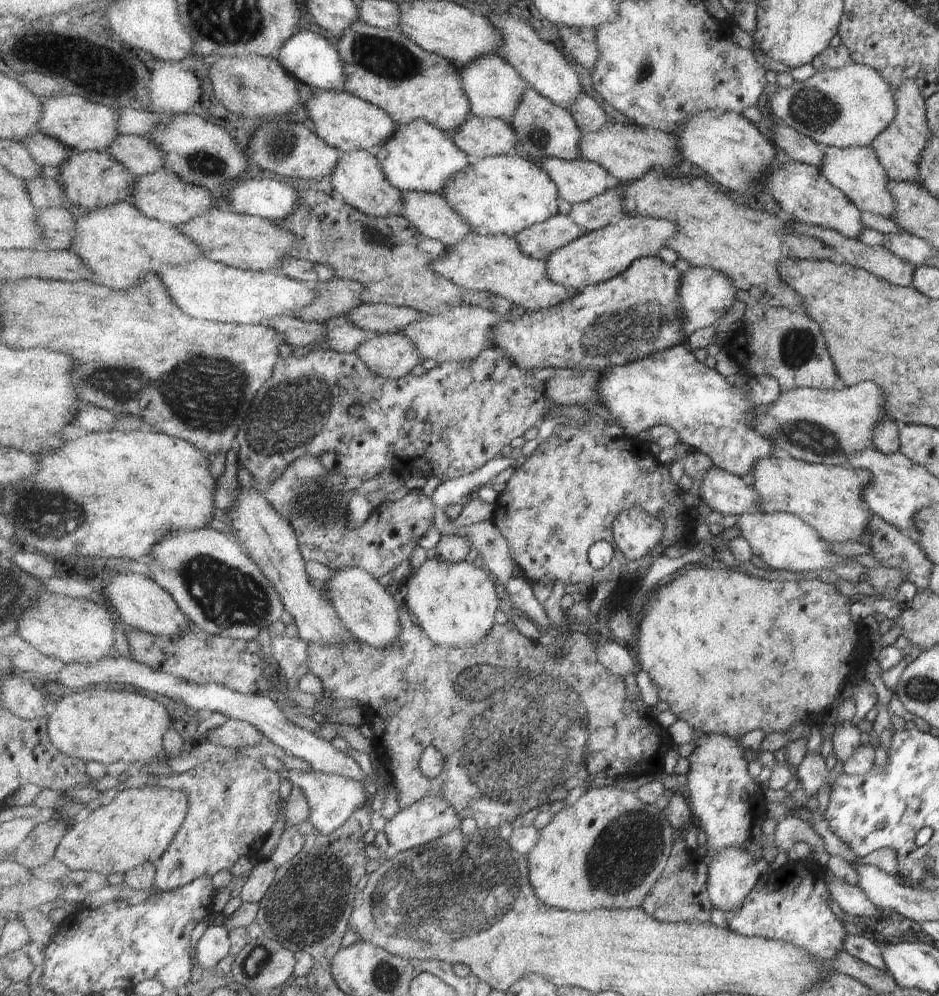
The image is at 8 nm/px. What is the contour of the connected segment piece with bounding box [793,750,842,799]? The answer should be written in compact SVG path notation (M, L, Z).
M819 750L808 752L800 764L793 769L795 777L798 778L798 794L804 799L812 794L816 796L817 791L825 782L828 782L830 787L834 776L842 772L842 767L839 763L835 766L835 770L827 770L824 760L819 754Z

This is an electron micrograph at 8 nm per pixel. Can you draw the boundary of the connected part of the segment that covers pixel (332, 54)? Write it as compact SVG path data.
M309 31L297 32L280 48L278 63L285 67L299 82L307 84L317 91L346 91L348 77L345 76L345 65L339 49L332 40Z

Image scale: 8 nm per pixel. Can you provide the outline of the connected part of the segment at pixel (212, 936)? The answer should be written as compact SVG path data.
M211 925L197 943L196 962L203 972L209 972L229 956L231 947L230 931L223 926Z

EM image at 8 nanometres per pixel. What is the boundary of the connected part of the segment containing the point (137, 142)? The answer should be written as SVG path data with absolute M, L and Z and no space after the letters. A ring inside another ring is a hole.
M120 135L107 152L135 177L143 177L165 167L164 152L144 136Z

